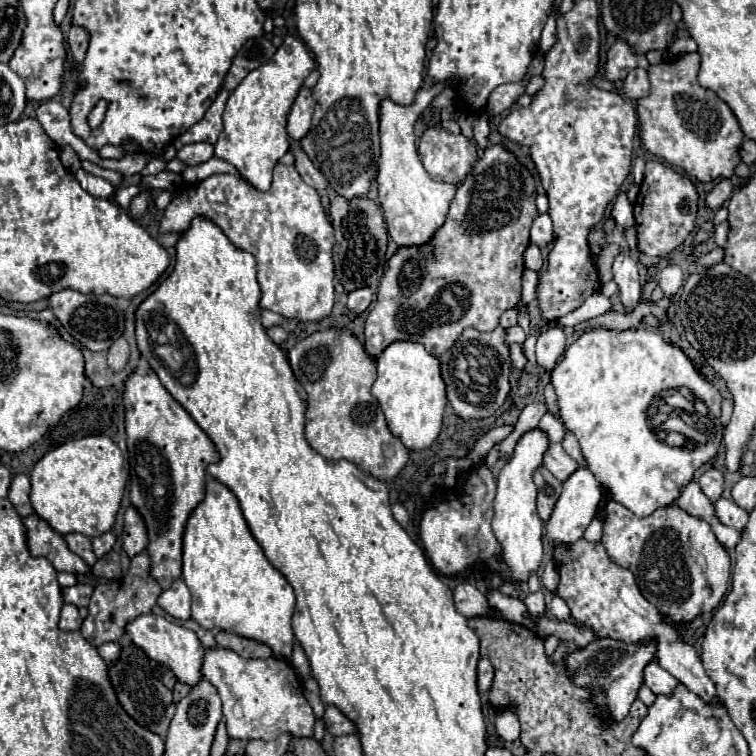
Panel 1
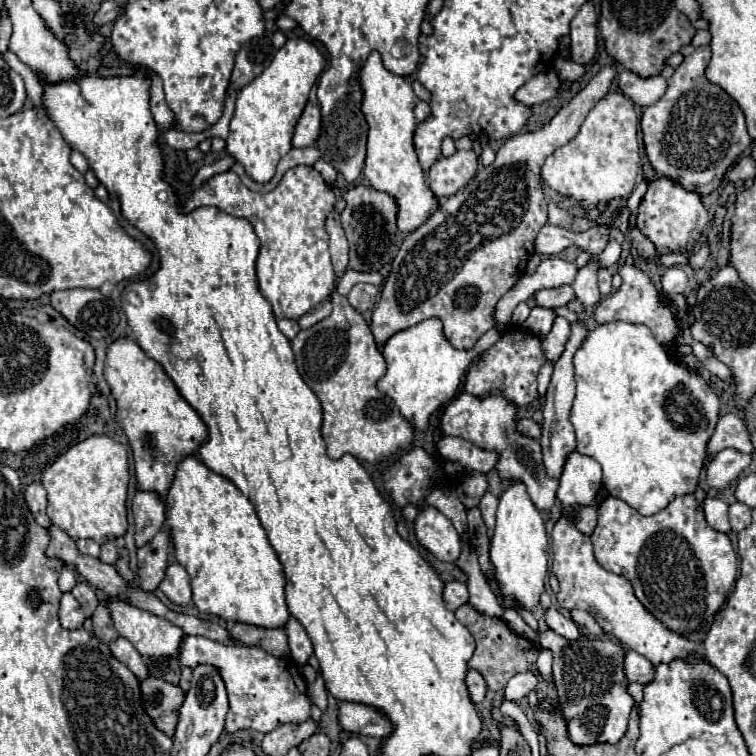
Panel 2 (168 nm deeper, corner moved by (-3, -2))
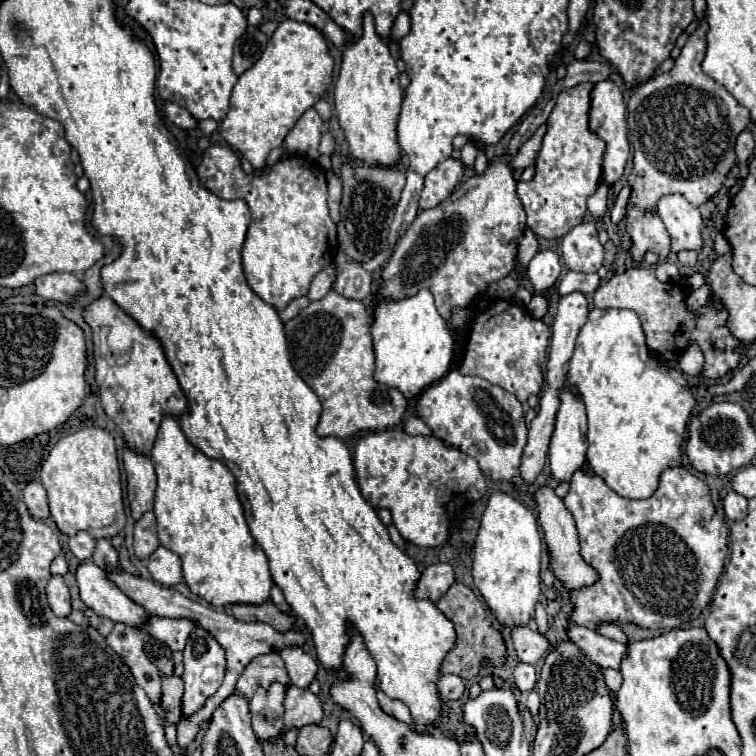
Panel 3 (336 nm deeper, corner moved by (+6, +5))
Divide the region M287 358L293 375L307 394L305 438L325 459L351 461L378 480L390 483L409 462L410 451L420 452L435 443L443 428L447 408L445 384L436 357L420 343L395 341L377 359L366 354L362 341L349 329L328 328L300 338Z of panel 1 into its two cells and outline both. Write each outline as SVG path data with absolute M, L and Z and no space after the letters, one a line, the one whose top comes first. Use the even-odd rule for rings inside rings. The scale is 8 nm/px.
M328 328L300 338L288 352L287 358L293 375L306 390L305 438L312 450L325 459L351 461L361 471L384 482L390 483L396 476L402 475L402 470L409 462L410 451L390 433L384 412L376 398L372 396L371 388L377 379L376 359L366 354L362 341L358 340L349 329Z
M395 341L375 360L377 379L371 388L386 418L388 429L407 450L420 452L435 443L443 428L447 408L445 384L436 357L420 343Z

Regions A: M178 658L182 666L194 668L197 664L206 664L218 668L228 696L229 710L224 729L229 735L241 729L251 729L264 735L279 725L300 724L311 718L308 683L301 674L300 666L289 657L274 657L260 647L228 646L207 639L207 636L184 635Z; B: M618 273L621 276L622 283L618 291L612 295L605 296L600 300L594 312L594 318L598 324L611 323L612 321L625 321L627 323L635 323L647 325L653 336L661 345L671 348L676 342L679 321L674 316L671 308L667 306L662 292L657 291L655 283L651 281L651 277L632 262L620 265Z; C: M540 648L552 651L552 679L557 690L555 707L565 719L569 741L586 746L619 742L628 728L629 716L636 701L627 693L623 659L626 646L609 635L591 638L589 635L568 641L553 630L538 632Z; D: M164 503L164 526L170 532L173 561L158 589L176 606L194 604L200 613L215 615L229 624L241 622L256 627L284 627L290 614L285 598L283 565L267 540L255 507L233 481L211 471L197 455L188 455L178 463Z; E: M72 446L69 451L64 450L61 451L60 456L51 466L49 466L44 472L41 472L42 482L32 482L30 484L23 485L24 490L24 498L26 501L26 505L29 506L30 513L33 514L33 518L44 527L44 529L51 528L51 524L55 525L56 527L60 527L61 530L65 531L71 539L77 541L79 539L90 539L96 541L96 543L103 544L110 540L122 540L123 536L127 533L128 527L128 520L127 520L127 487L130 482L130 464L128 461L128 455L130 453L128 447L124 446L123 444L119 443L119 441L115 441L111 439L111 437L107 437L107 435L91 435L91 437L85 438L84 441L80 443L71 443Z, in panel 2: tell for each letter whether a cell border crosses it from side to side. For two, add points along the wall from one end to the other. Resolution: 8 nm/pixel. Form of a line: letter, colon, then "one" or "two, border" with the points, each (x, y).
A: one
B: one
C: one
D: two, border (173, 561), (177, 561), (186, 570), (190, 579), (192, 603)
E: two, border (42, 482), (42, 487), (47, 496), (45, 511), (52, 523)

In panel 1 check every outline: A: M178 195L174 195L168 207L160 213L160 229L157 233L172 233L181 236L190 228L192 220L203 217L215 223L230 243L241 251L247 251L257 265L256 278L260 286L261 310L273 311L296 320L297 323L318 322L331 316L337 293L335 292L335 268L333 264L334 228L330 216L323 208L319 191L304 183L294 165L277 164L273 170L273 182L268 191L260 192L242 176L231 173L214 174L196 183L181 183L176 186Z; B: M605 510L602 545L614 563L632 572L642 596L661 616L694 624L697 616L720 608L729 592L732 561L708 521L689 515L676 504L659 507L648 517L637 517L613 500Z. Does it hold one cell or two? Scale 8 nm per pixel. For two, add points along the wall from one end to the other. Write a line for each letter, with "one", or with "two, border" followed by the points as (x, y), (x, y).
A: one
B: one

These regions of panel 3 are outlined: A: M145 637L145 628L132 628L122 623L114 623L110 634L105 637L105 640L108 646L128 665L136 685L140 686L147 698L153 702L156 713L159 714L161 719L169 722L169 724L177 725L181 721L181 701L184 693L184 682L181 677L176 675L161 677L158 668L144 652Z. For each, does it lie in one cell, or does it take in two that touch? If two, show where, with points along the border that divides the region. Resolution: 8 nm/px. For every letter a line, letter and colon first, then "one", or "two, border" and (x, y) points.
A: two, border (161, 677), (158, 704), (163, 711), (164, 719)

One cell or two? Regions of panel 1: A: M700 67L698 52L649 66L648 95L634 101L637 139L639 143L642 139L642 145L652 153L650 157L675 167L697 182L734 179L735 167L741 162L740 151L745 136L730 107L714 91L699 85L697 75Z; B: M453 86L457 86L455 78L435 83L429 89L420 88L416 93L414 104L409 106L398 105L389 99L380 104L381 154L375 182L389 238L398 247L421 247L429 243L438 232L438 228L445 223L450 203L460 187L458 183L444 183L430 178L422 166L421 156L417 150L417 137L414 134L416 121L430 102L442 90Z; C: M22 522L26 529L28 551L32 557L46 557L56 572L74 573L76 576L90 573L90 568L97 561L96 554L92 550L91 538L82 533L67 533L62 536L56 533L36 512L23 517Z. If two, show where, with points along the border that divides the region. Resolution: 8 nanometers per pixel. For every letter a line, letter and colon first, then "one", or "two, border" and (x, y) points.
A: one
B: one
C: two, border (64, 536), (63, 541), (65, 544), (90, 567)

